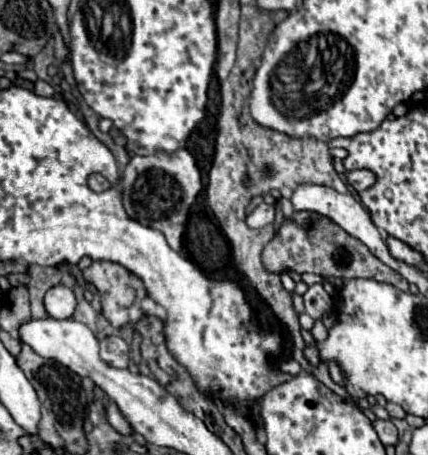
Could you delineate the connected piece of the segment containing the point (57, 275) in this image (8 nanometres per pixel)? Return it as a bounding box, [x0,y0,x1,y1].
[29,265,61,319]

